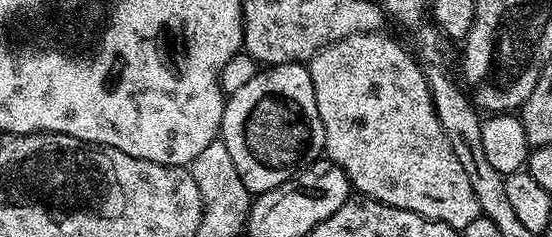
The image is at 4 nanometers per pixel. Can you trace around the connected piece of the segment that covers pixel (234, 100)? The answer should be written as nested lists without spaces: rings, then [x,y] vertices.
[[[302,62],[266,66],[254,75],[252,82],[244,82],[240,90],[229,93],[222,110],[220,139],[224,146],[228,146],[228,154],[232,154],[240,182],[244,182],[252,194],[267,192],[295,179],[302,169],[323,155],[326,146],[326,135],[320,122],[320,110],[316,110],[316,94],[312,90],[309,67]]]

